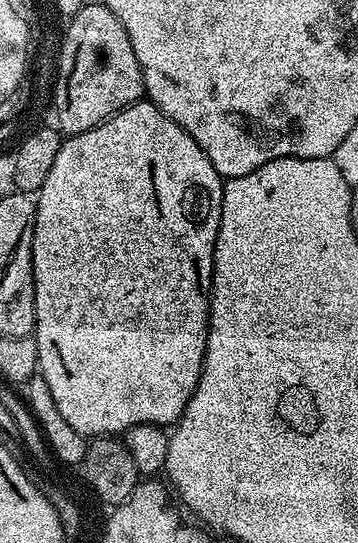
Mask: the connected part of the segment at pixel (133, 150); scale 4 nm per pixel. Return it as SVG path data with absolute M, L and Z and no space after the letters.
M152 102L132 104L99 126L95 126L83 134L75 134L62 139L59 154L55 154L55 162L51 165L51 174L47 174L47 182L43 182L41 191L35 196L37 202L37 217L33 227L33 281L35 282L35 318L37 319L35 339L39 350L37 359L39 375L47 382L47 386L51 390L51 398L55 398L55 406L59 406L59 414L63 414L63 418L67 418L67 422L71 422L71 426L75 426L75 430L97 438L102 434L124 433L125 429L136 424L169 426L180 420L181 415L185 413L185 407L189 405L189 400L193 397L194 390L197 389L197 380L201 376L201 369L205 362L205 337L209 334L209 297L213 287L213 248L216 246L216 236L220 226L221 199L224 194L222 185L223 178L215 170L215 166L211 166L211 158L207 158L207 154L199 146L199 142L195 142L195 138L191 138L191 134L187 134L187 130L180 128L172 118L165 116L160 108Z

